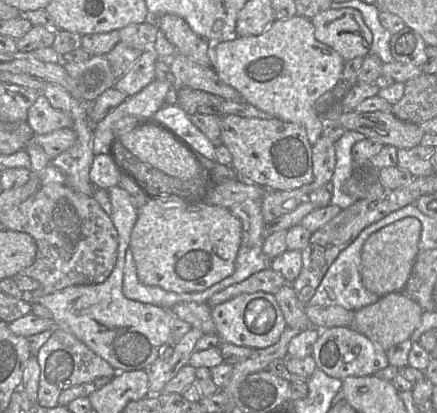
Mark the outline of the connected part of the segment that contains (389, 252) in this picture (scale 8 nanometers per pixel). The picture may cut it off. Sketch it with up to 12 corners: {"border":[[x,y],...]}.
{"border":[[398,220],[361,250],[363,286],[380,298],[403,291],[421,222]]}

